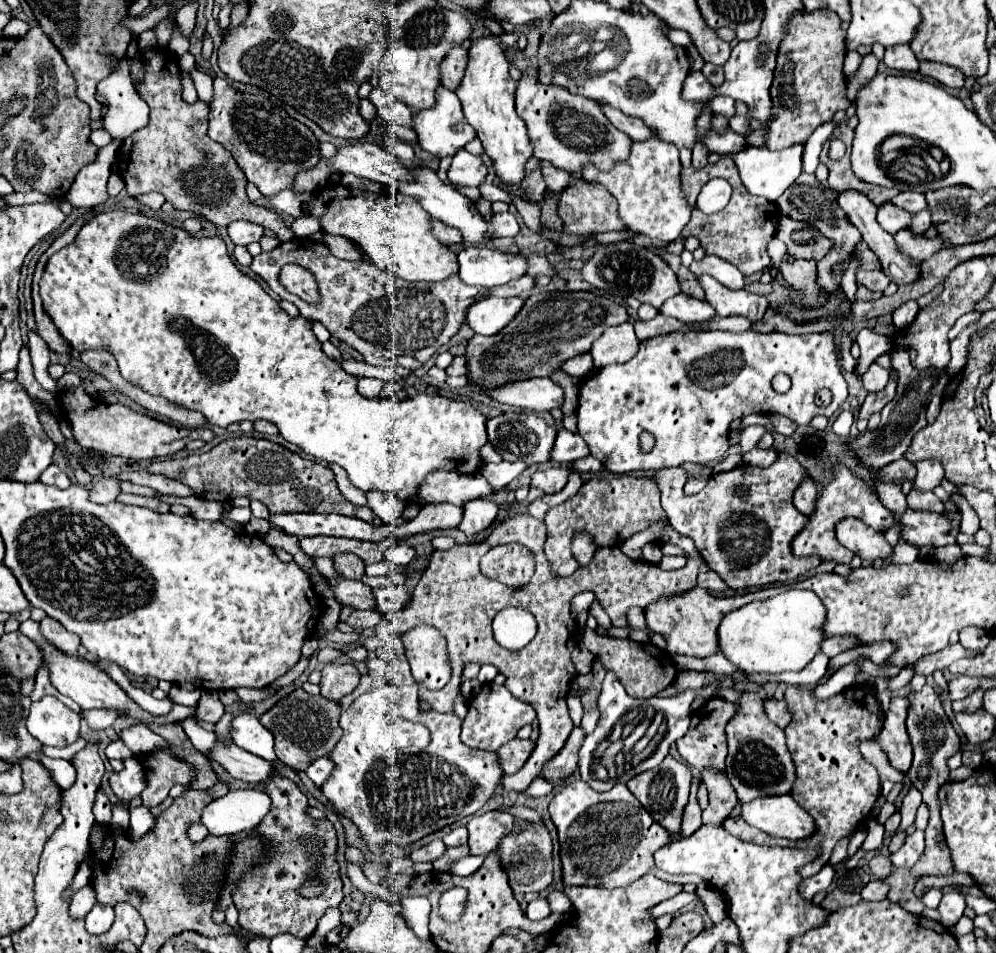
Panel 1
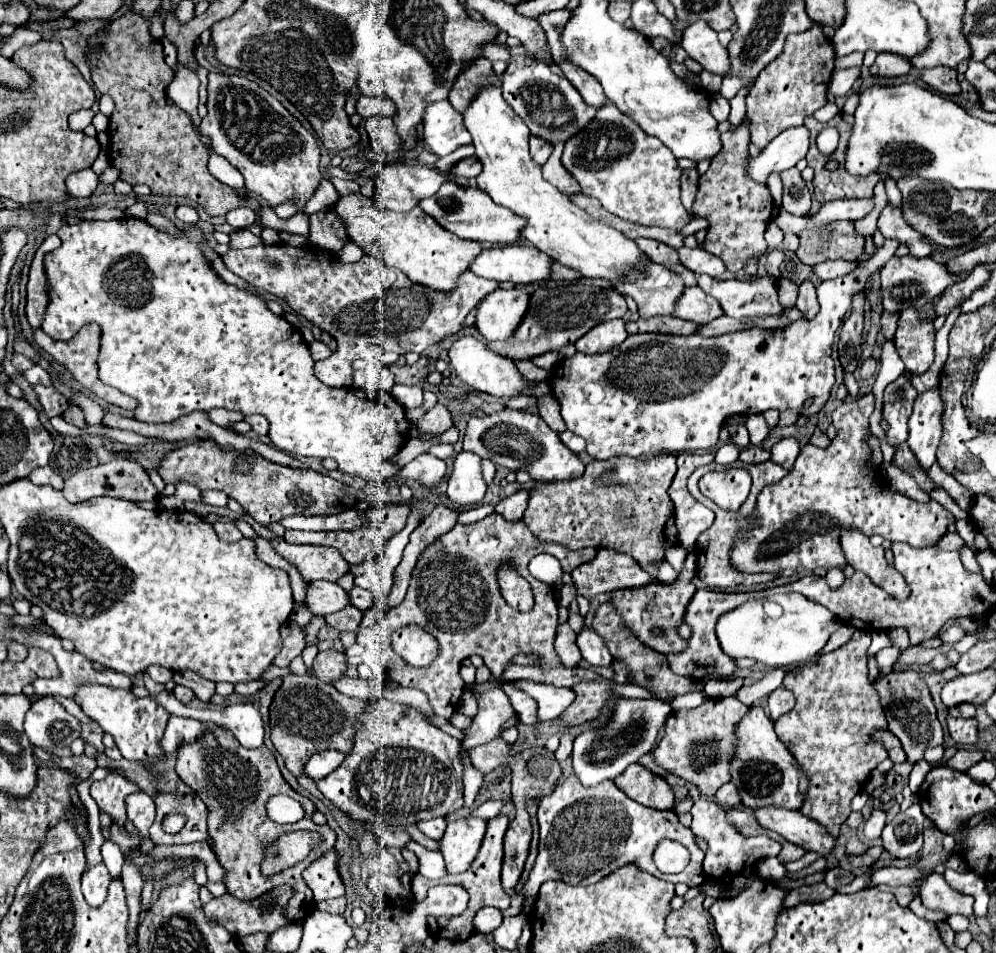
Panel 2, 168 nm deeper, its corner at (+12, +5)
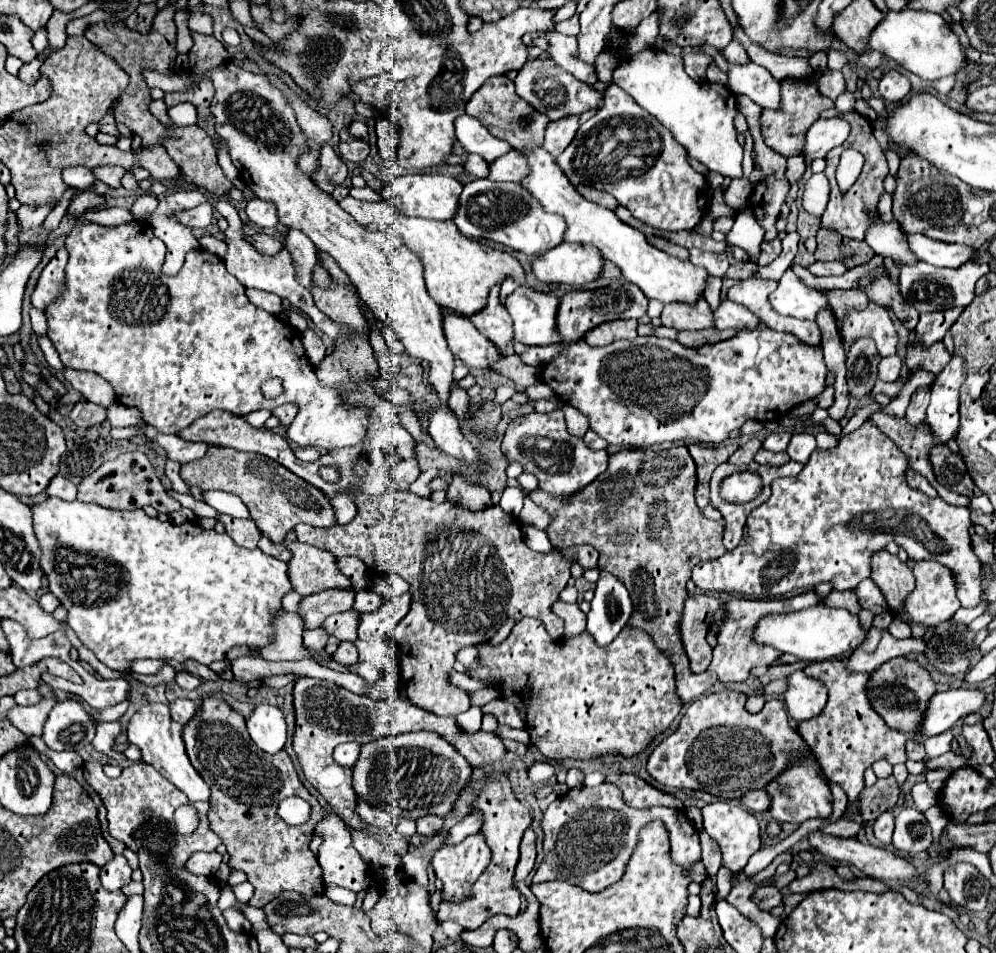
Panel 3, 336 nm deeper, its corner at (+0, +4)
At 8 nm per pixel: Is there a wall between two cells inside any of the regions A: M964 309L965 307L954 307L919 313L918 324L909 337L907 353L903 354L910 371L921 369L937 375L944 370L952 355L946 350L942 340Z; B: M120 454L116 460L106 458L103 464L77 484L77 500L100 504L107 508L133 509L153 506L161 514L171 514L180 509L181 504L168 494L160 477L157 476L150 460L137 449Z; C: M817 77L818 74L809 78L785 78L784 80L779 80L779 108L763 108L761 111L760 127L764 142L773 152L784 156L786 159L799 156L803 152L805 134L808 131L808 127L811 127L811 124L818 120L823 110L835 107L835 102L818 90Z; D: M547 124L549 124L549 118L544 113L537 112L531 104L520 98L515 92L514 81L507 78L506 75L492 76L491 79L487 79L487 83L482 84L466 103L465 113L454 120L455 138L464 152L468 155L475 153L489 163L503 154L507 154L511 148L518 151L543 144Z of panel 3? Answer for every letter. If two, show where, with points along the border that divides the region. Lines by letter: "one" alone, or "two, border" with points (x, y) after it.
A: two, border (914, 331), (916, 340), (923, 346), (938, 340), (941, 341)
B: one
C: one
D: two, border (465, 113), (475, 117), (493, 135), (505, 140), (512, 147)

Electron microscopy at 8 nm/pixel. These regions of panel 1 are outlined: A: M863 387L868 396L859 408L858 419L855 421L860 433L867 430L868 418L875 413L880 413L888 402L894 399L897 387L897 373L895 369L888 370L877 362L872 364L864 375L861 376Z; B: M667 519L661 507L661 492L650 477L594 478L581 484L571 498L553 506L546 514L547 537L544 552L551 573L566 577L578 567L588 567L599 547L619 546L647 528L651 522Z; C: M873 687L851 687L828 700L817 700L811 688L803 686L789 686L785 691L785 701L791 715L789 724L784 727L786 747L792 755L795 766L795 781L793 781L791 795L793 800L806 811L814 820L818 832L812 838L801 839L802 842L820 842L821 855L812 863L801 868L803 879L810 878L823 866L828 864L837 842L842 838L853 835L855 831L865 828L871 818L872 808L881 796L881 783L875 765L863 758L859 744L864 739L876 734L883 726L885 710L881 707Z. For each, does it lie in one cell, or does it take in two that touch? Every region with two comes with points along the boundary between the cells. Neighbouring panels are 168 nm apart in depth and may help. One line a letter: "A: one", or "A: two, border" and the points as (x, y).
A: two, border (889, 370), (885, 385), (881, 389), (869, 393)
B: two, border (598, 547), (586, 531), (578, 530), (571, 537), (569, 545), (573, 558), (579, 566)
C: one

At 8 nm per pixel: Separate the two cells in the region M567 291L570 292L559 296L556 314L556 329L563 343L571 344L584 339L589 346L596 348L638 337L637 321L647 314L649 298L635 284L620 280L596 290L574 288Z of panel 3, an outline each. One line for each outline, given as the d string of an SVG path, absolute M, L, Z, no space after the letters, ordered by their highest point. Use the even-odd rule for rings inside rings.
M623 280L612 282L609 286L596 288L596 290L574 288L567 291L570 292L559 296L559 307L556 314L556 329L565 344L583 340L589 330L604 322L627 319L638 321L641 316L647 314L649 298L644 296L635 284Z
M636 319L615 320L604 322L589 330L584 340L594 348L612 344L617 340L635 340L638 337Z

